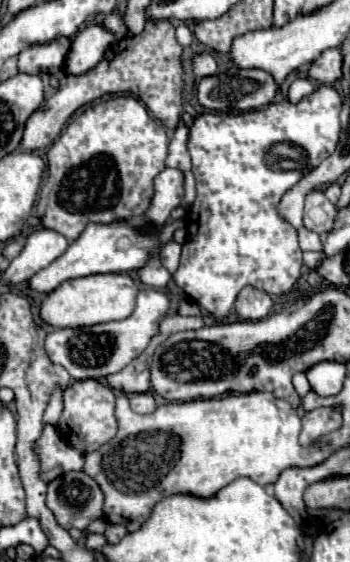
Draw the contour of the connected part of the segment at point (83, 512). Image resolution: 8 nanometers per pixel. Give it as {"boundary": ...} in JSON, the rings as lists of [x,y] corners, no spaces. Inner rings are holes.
{"boundary":[[[84,472],[64,474],[48,484],[46,506],[66,530],[86,530],[96,520],[96,502],[104,502],[104,492]]]}

